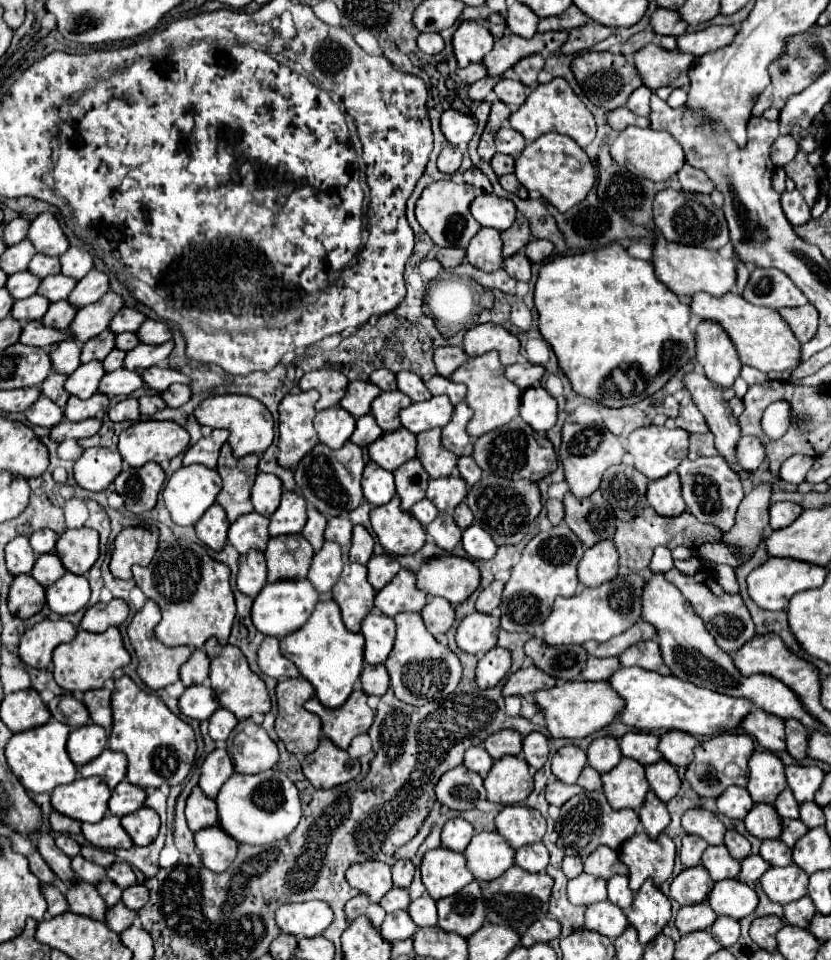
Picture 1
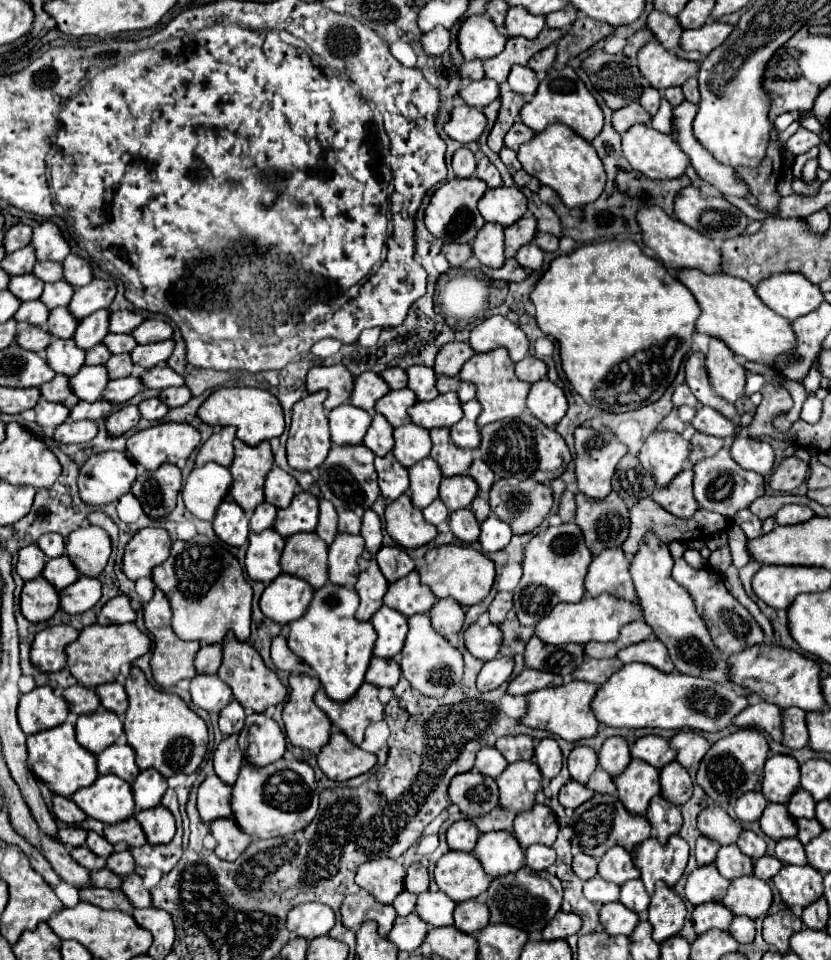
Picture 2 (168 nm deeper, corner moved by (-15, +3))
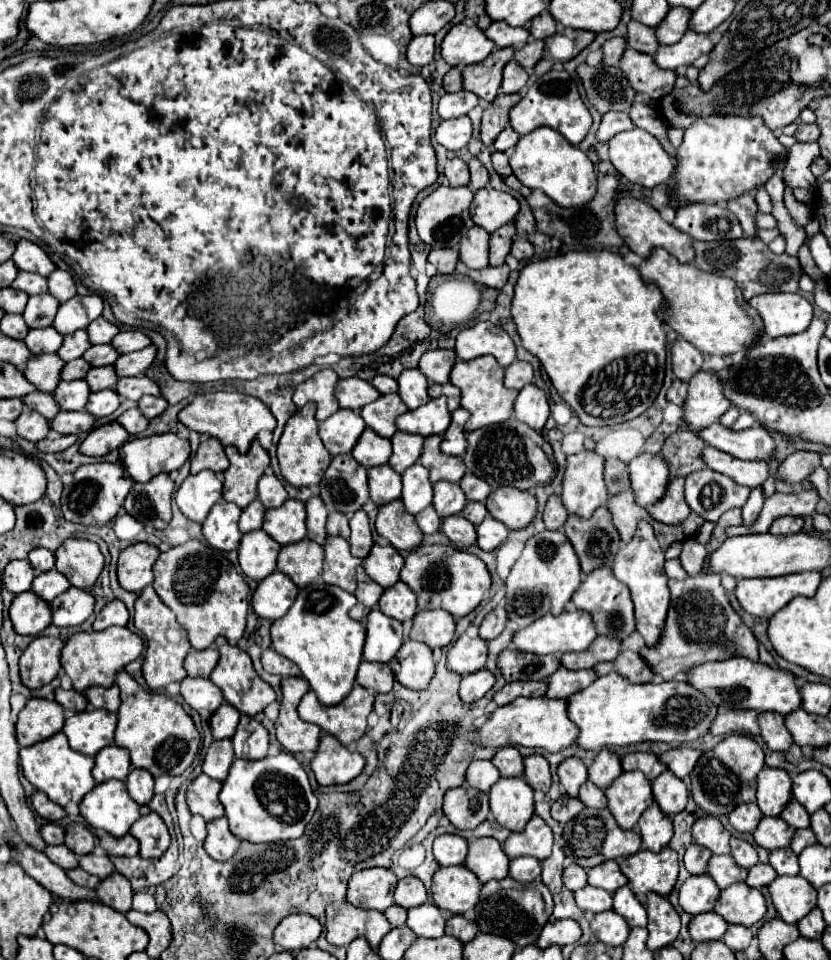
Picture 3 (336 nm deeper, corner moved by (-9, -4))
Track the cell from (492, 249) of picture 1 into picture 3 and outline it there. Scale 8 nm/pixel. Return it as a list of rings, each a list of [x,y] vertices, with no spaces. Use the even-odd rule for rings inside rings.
[[[474,225],[460,241],[460,261],[470,269],[488,267],[488,241],[490,235],[482,227]]]

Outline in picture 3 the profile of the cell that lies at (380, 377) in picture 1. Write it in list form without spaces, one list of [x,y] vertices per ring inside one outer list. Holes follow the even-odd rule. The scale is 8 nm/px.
[[[376,375],[370,383],[372,383],[382,395],[388,395],[388,393],[396,393],[396,391],[398,391],[396,379],[392,379],[392,377],[388,377],[388,375]]]

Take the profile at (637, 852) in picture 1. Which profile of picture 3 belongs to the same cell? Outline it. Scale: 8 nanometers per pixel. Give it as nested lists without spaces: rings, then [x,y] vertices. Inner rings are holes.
[[[664,847],[660,853],[648,849],[634,853],[632,857],[618,861],[620,871],[628,877],[634,895],[640,903],[646,903],[650,891],[666,897],[676,885],[678,855],[674,849]]]

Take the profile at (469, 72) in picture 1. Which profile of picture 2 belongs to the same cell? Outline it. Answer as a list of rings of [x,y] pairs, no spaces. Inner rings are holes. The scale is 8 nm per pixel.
[[[482,60],[464,62],[464,64],[460,66],[460,74],[462,74],[462,78],[468,78],[468,80],[482,80],[482,78],[484,78]]]

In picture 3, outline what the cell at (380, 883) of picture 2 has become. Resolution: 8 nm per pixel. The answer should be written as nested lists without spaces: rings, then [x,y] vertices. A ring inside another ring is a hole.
[[[374,867],[358,871],[348,883],[348,901],[360,909],[386,911],[394,903],[394,887],[398,879],[392,869]]]

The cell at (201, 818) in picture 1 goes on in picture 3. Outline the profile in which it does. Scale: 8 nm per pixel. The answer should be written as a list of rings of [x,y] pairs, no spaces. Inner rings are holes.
[[[200,773],[190,785],[188,785],[188,807],[192,813],[202,815],[206,821],[218,819],[224,815],[224,807],[218,799],[222,783],[216,779],[210,779],[208,775]]]

